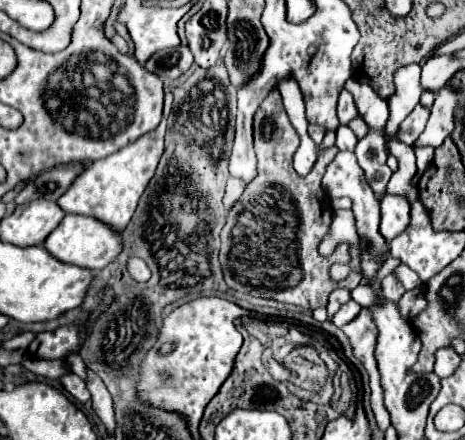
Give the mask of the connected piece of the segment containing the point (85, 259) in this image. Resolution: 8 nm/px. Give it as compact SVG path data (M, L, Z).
M66 215L62 219L62 223L46 237L44 249L62 263L70 263L70 265L78 265L78 267L84 267L84 269L100 271L120 253L120 237L110 227L106 227L104 223L100 223L92 217Z

